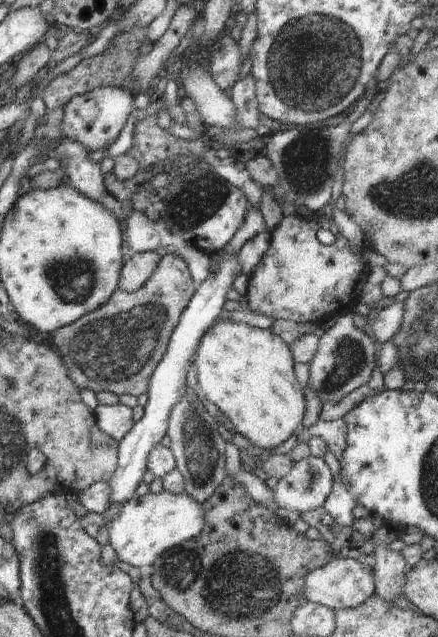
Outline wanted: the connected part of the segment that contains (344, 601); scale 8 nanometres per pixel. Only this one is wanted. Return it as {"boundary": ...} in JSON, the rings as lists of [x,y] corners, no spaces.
{"boundary":[[[351,558],[331,559],[327,565],[307,574],[303,597],[309,602],[328,607],[333,611],[359,607],[374,594],[374,577]]]}

